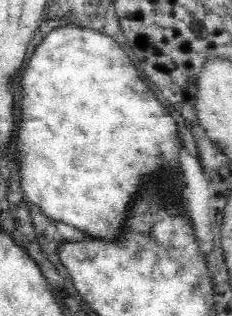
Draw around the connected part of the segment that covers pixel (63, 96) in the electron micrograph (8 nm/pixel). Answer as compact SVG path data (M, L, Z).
M63 26L48 32L44 39L33 49L35 54L27 63L25 72L21 74L21 124L17 132L17 150L19 150L19 166L21 188L24 192L24 200L28 203L37 205L42 213L54 222L63 222L74 226L77 230L89 236L102 237L103 240L117 240L121 229L124 228L123 216L127 216L127 204L131 204L131 196L139 192L143 186L145 176L157 176L163 168L171 168L175 172L173 182L179 184L179 192L186 187L184 184L184 174L181 178L179 174L179 146L181 150L184 146L177 142L180 136L177 136L178 122L170 115L167 108L159 102L159 99L149 89L146 82L139 77L138 68L131 63L129 56L123 51L122 46L115 42L110 36L103 36L99 32L91 32L91 28L75 28L75 26Z

